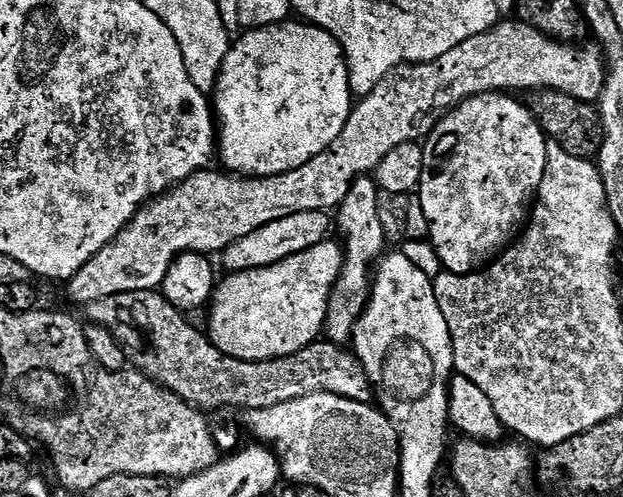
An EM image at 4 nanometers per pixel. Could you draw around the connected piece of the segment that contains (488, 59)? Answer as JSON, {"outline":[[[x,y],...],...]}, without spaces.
{"outline":[[[515,18],[496,22],[488,32],[465,38],[465,42],[449,50],[449,54],[441,54],[441,58],[430,60],[428,64],[403,64],[393,69],[368,96],[362,97],[352,107],[351,116],[337,139],[328,148],[321,150],[317,158],[305,162],[305,166],[297,166],[297,170],[276,176],[252,177],[228,174],[223,170],[200,170],[194,172],[188,180],[179,181],[174,188],[168,188],[162,196],[146,201],[135,217],[92,260],[85,262],[77,274],[66,281],[65,288],[72,302],[86,306],[113,294],[156,291],[162,285],[165,274],[169,274],[175,259],[184,252],[222,254],[233,242],[253,234],[253,230],[261,230],[261,226],[269,226],[269,222],[277,222],[293,214],[330,213],[338,209],[355,179],[374,173],[381,158],[385,158],[389,150],[402,144],[414,144],[430,136],[451,109],[458,108],[471,96],[480,96],[483,92],[515,90],[511,88],[552,88],[584,102],[598,101],[603,92],[603,79],[607,77],[607,70],[605,57],[594,43],[578,48],[578,43],[554,40],[530,22],[518,24],[511,19]]]}

